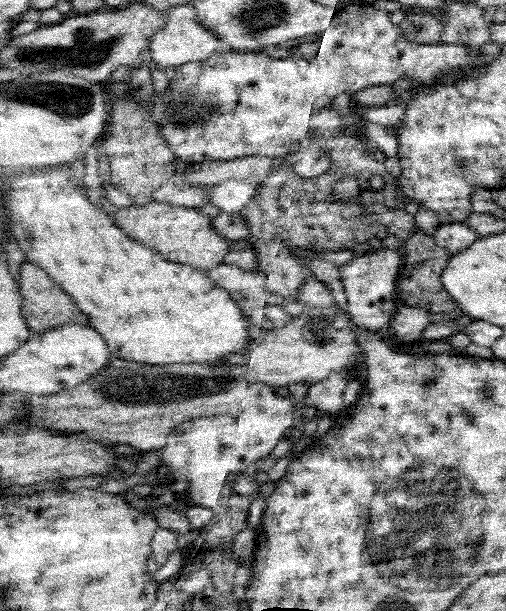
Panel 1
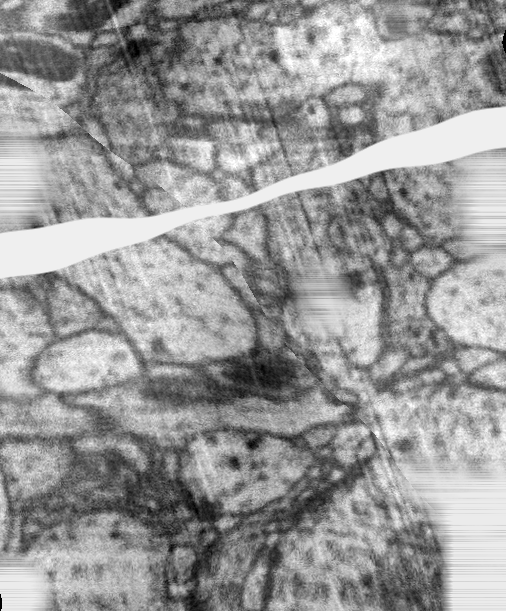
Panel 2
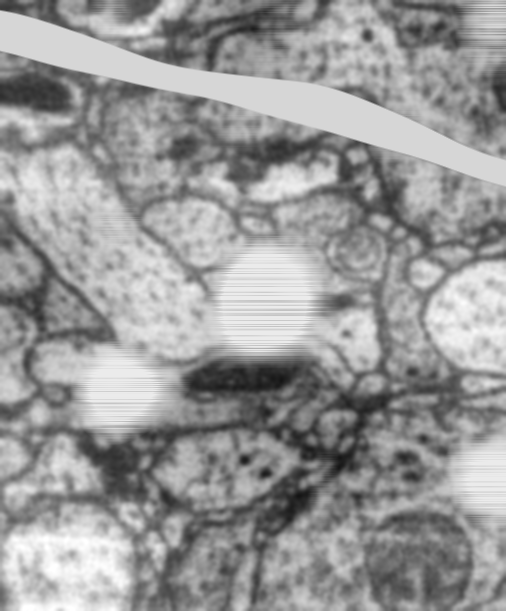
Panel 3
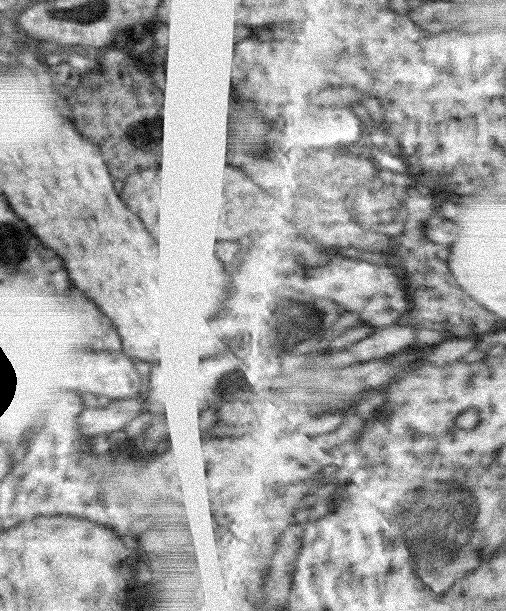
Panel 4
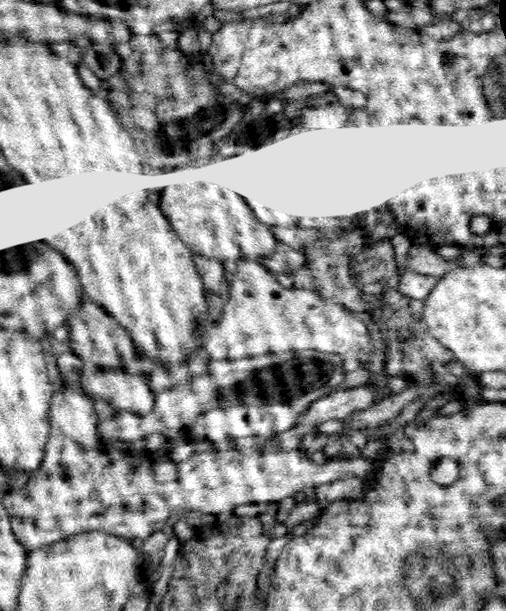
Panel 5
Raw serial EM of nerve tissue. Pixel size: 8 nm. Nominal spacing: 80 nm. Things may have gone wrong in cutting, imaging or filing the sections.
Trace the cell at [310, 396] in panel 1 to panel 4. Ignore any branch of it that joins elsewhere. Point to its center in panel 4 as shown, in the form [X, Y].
[365, 376]

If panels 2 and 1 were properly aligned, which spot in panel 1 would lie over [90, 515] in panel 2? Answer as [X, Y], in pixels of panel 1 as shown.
[67, 501]

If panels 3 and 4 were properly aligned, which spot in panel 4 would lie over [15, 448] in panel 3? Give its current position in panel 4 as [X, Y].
[9, 456]

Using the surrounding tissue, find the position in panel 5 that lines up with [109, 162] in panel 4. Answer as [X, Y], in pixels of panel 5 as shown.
[138, 157]

